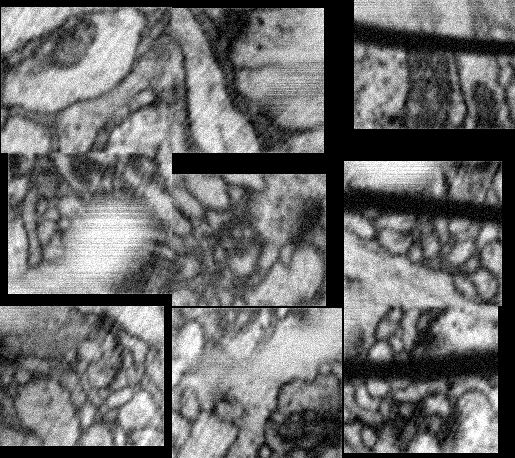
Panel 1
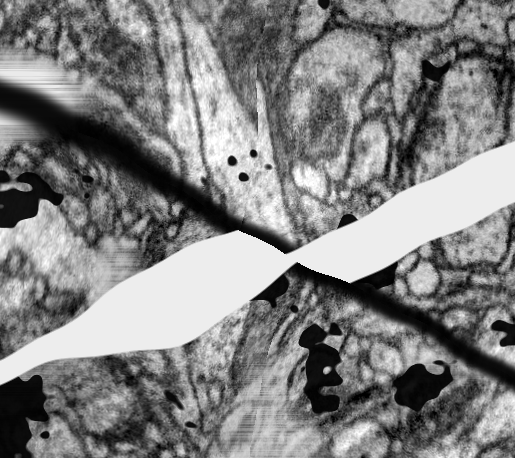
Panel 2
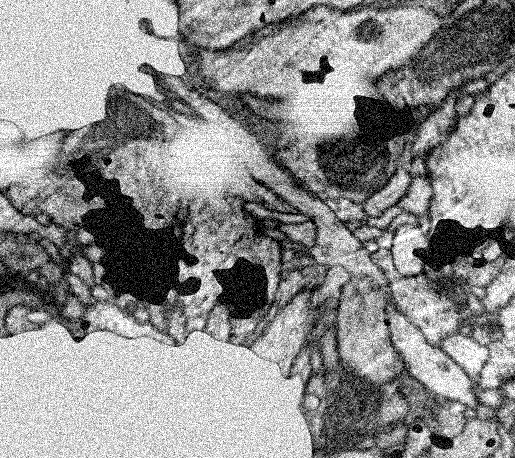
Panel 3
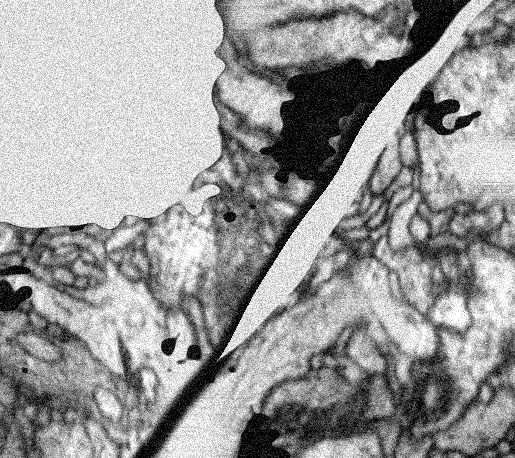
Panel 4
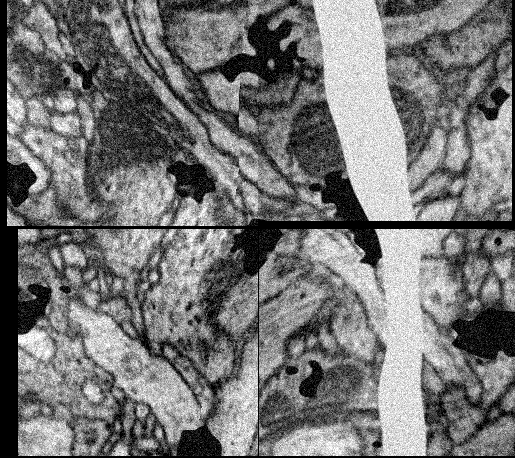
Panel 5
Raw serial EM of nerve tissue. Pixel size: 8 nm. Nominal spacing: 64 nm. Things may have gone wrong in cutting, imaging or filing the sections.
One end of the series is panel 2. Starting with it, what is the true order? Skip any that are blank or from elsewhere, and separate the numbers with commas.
2, 1, 4, 5, 3

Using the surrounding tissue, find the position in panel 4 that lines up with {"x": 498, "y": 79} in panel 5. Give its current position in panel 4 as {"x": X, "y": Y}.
{"x": 436, "y": 86}

